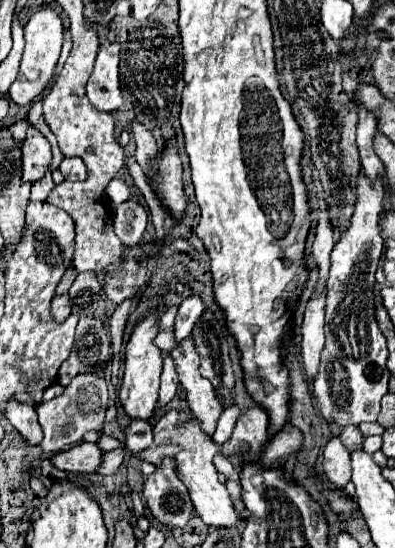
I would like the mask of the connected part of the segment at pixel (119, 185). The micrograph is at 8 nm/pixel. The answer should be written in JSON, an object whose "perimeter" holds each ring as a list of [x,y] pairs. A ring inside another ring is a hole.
{"perimeter":[[[115,177],[109,181],[105,193],[113,205],[119,205],[131,197],[131,187],[123,181],[123,177]]]}

